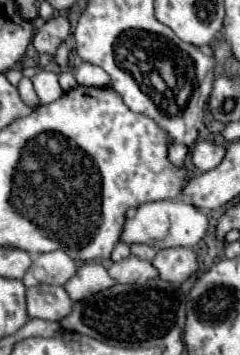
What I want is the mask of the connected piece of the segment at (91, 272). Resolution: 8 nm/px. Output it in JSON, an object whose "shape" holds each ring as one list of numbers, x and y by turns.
{"shape":[[83,263,79,271,65,283,65,291,69,293,71,301,83,301,89,295,95,295,99,291,105,291,115,281,107,275,107,269,99,263]]}

